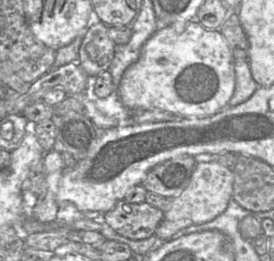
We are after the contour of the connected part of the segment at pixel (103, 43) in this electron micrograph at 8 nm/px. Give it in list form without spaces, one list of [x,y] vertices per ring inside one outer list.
[[[91,21],[83,33],[78,64],[91,78],[109,70],[115,55],[115,43],[108,36],[108,25]]]

